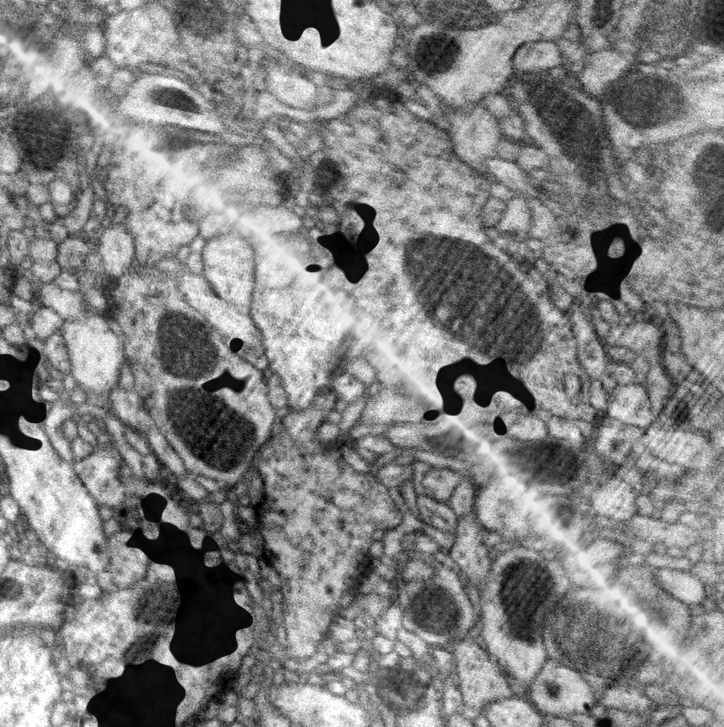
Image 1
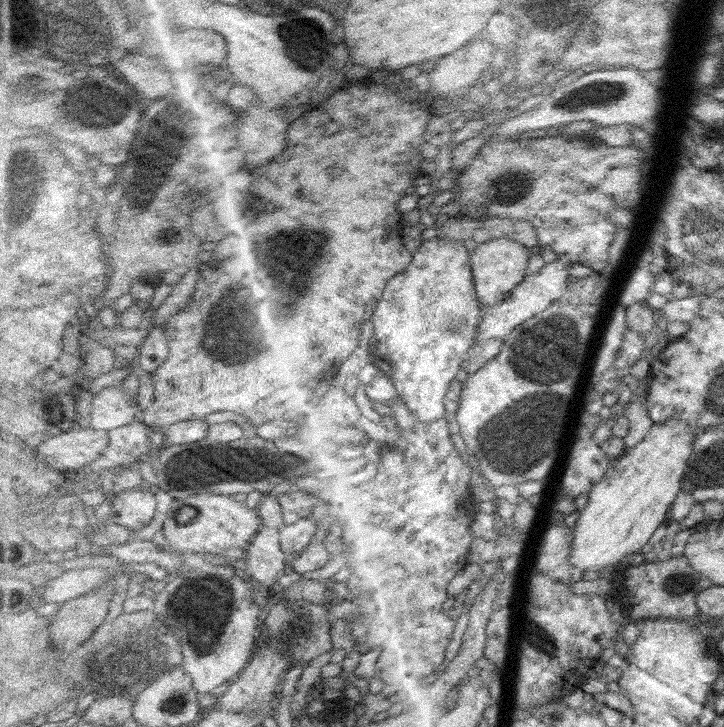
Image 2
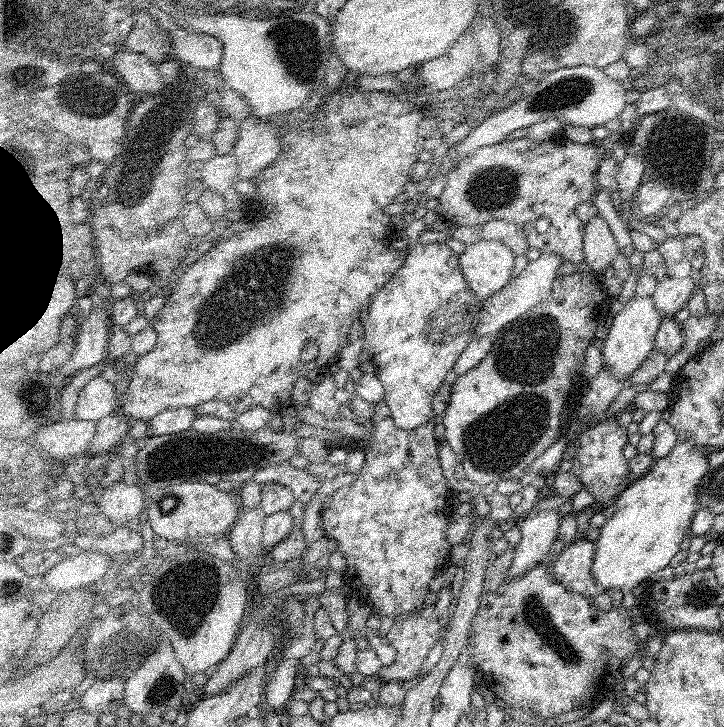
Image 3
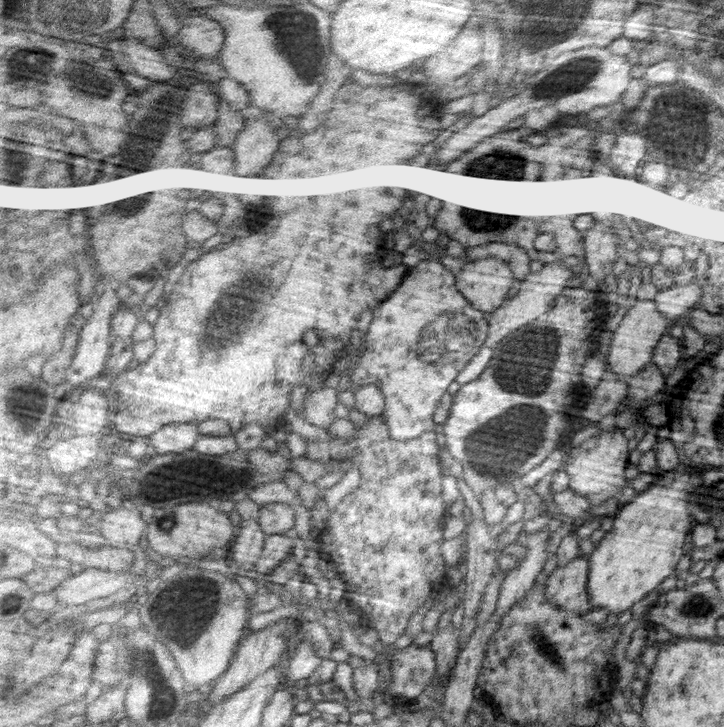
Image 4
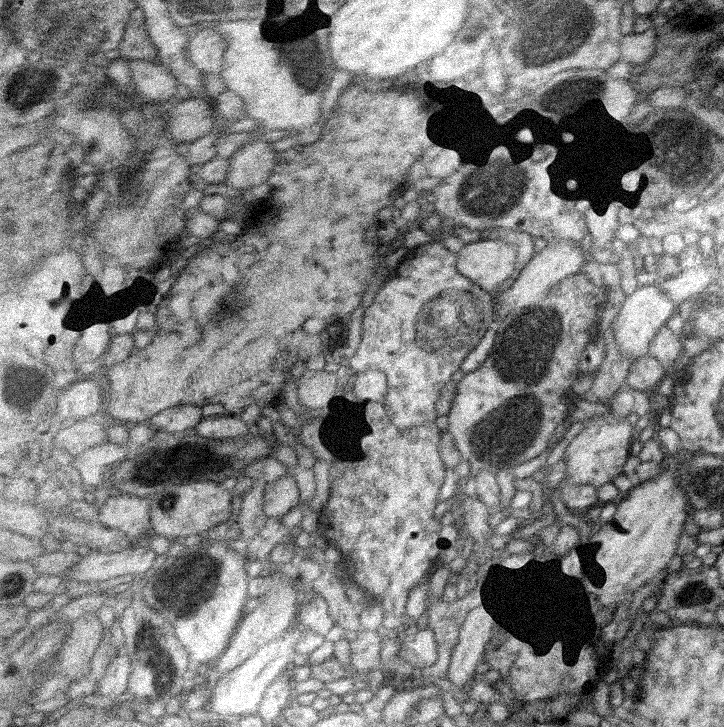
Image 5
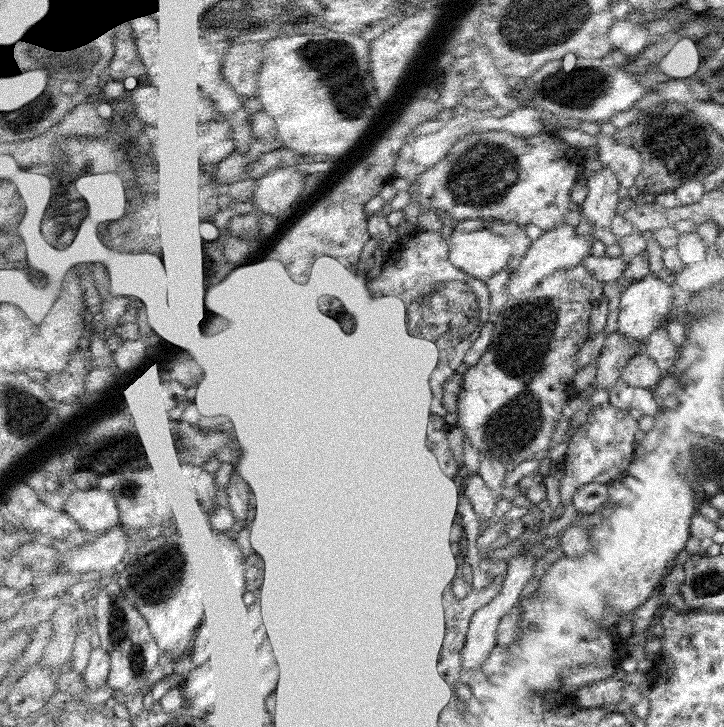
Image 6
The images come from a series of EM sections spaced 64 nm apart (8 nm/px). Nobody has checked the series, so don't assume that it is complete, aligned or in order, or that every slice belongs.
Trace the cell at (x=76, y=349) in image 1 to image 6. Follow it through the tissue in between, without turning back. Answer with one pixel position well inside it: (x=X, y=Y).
(x=645, y=307)

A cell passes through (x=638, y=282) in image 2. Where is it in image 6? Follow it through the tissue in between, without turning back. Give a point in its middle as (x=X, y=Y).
(x=696, y=278)

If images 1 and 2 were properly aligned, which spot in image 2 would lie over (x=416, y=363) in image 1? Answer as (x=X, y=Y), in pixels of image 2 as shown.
(x=323, y=349)

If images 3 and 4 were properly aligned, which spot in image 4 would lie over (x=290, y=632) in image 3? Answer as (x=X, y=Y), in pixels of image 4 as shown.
(x=289, y=652)

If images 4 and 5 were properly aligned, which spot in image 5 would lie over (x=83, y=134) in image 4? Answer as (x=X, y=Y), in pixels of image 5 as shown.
(x=82, y=148)

